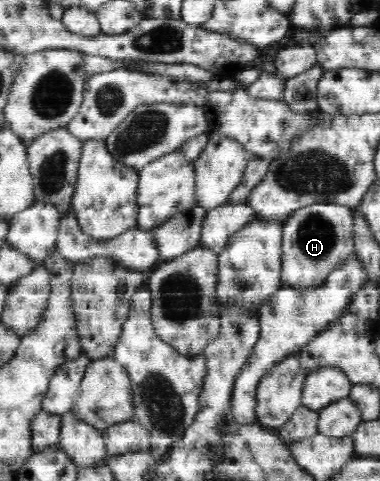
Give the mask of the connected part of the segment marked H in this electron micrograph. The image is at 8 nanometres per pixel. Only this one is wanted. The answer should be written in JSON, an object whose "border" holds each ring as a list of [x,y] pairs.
{"border":[[[316,203],[293,211],[284,224],[282,236],[282,282],[299,290],[322,285],[354,248],[354,212],[337,203]]]}

